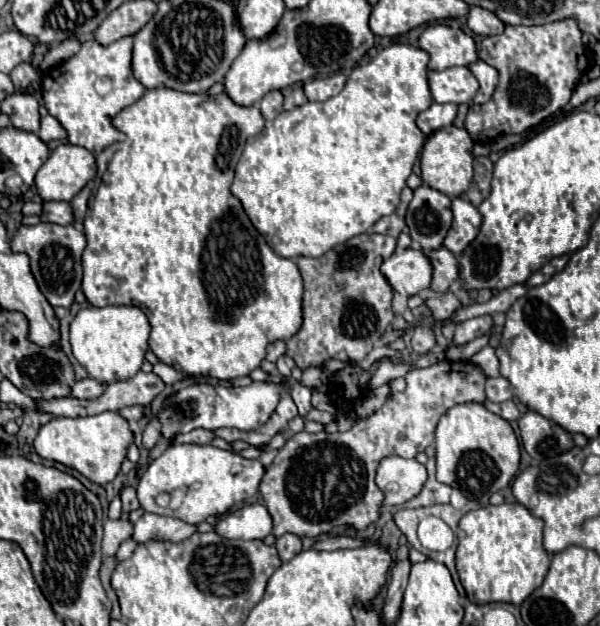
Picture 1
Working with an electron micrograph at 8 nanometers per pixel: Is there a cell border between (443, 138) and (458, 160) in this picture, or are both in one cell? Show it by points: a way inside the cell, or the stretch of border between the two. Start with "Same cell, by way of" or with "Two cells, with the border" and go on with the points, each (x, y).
Same cell, by way of (456, 160)

